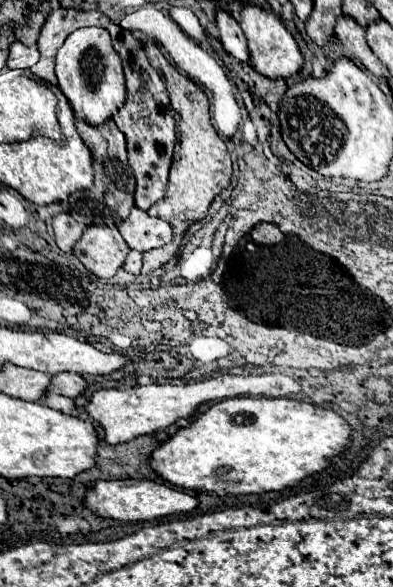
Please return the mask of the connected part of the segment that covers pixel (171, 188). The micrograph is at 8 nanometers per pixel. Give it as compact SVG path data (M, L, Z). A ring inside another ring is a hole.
M148 41L144 45L144 49L148 55L148 61L162 73L162 77L166 81L166 89L168 89L168 95L170 95L170 101L174 107L176 131L178 131L178 141L174 147L174 161L170 167L170 179L166 185L166 197L148 209L148 213L152 217L160 217L166 223L170 223L170 227L174 231L174 239L160 249L152 249L152 251L144 253L142 273L152 273L158 267L166 265L176 255L186 229L192 223L202 221L208 215L208 207L210 207L214 195L224 191L230 185L232 161L230 161L224 141L216 135L216 129L210 123L206 93L192 79L188 79L186 75L182 75L180 71L174 69L170 65L170 61L162 55L162 51L156 43Z

